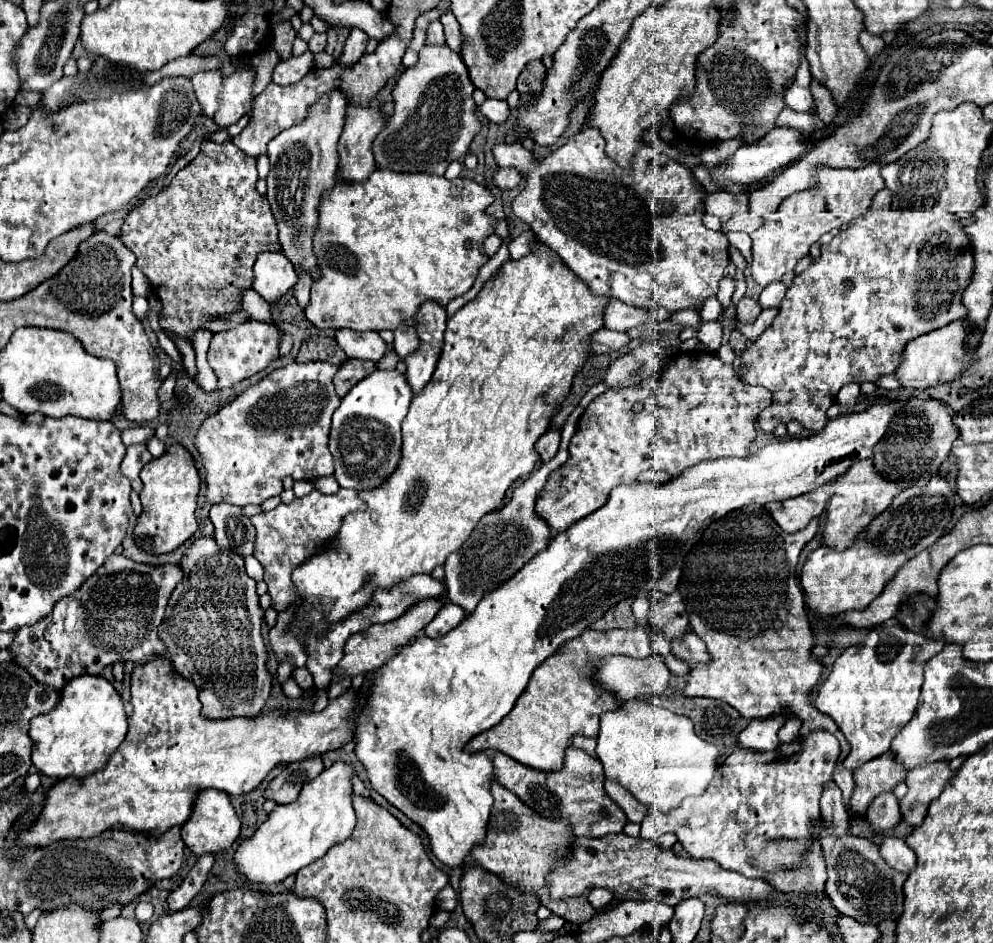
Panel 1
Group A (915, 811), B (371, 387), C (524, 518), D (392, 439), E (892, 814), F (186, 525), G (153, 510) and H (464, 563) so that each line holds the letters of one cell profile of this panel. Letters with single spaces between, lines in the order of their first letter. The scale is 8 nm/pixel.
A
B D
C H
E
F G

